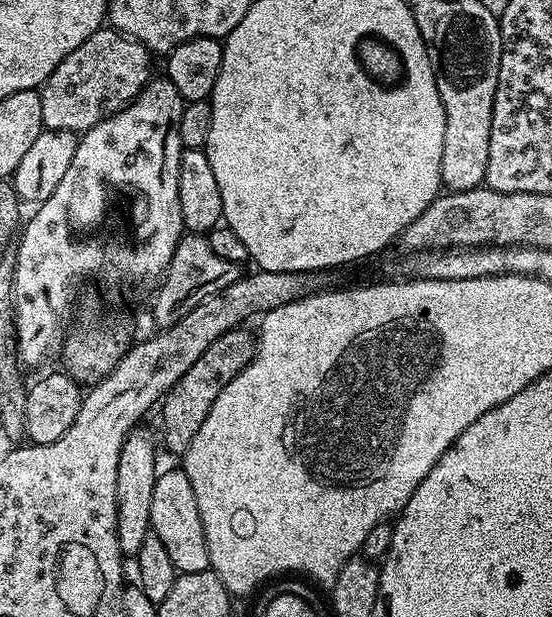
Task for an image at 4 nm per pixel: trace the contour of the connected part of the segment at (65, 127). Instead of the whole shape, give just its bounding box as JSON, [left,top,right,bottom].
[41,26,152,134]

